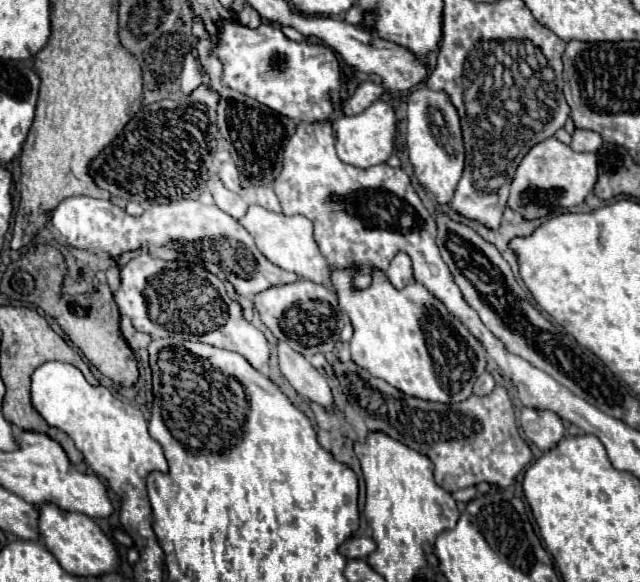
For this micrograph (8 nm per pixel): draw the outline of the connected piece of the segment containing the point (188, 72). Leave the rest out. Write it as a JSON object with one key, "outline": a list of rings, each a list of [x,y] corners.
{"outline":[[[188,53],[186,59],[184,59],[184,69],[182,69],[182,93],[184,95],[192,93],[200,85],[202,77],[204,77],[200,63],[192,56],[192,53]]]}

